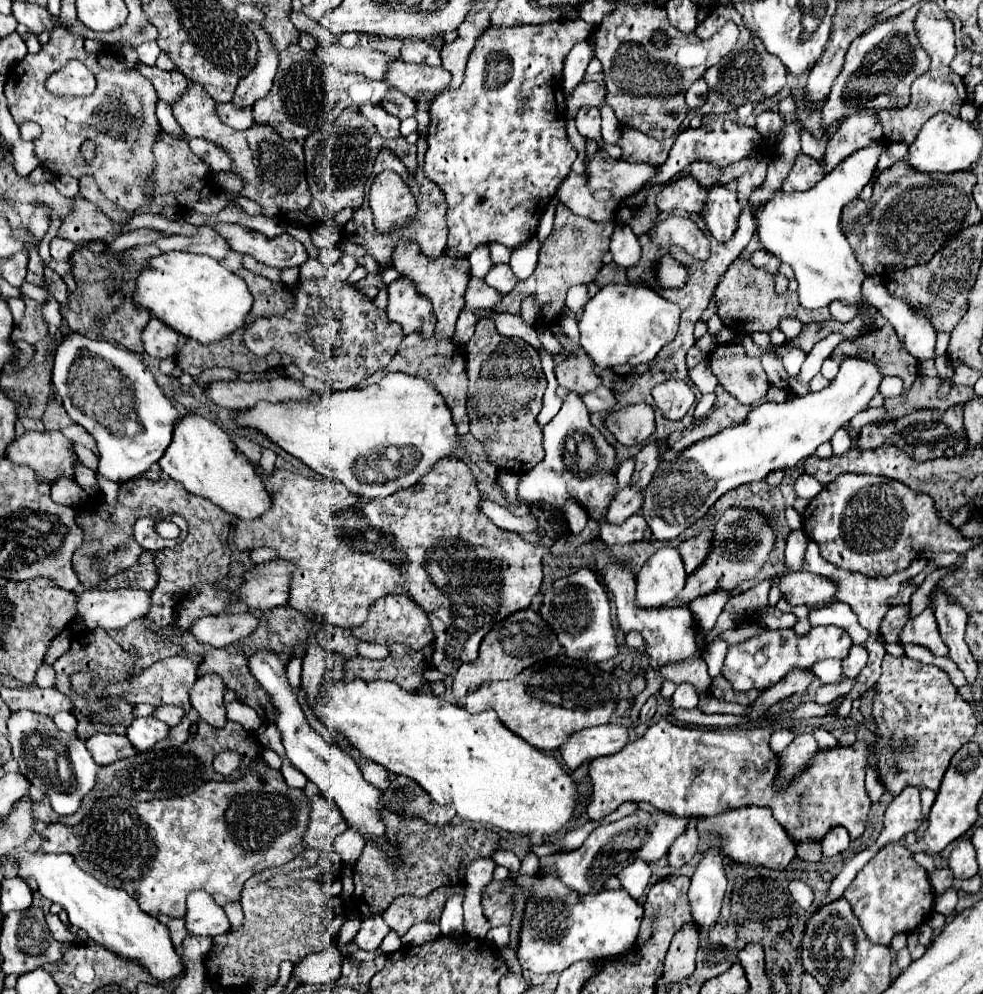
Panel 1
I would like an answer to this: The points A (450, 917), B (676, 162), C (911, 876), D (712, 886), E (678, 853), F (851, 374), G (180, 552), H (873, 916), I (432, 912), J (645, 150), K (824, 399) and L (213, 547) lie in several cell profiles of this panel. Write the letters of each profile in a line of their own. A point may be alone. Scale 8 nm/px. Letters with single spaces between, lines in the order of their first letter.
A
B
C H
D
E
F K
G L
I
J

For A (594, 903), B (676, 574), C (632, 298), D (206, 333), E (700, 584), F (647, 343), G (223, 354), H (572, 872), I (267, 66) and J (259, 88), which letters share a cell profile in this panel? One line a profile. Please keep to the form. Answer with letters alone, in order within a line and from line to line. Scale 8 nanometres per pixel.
A
B
C F
D
E
G
H
I J

